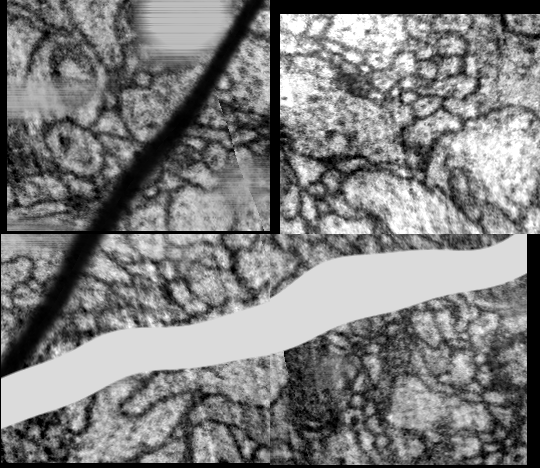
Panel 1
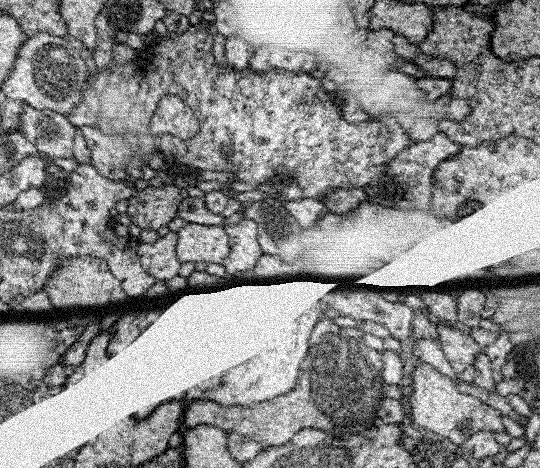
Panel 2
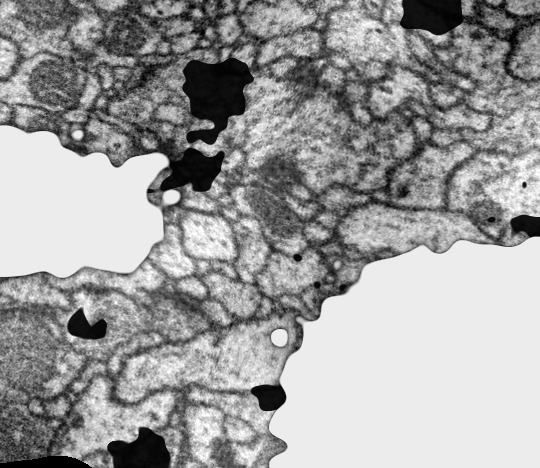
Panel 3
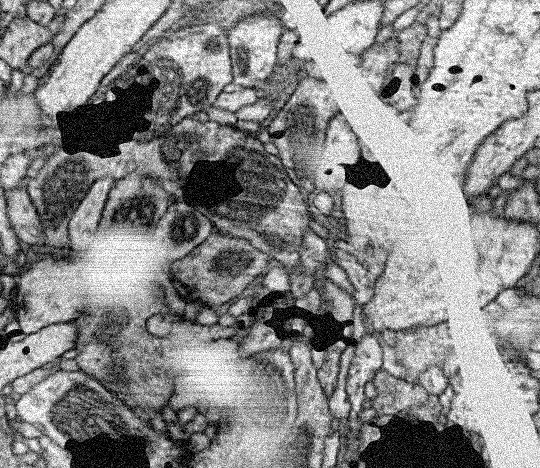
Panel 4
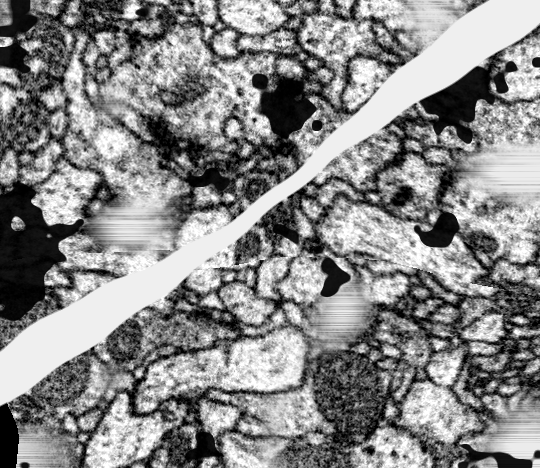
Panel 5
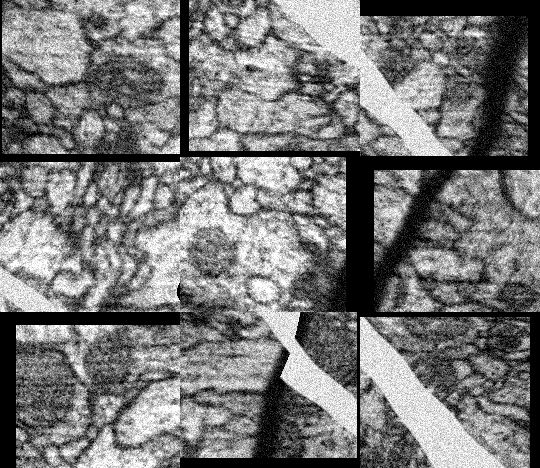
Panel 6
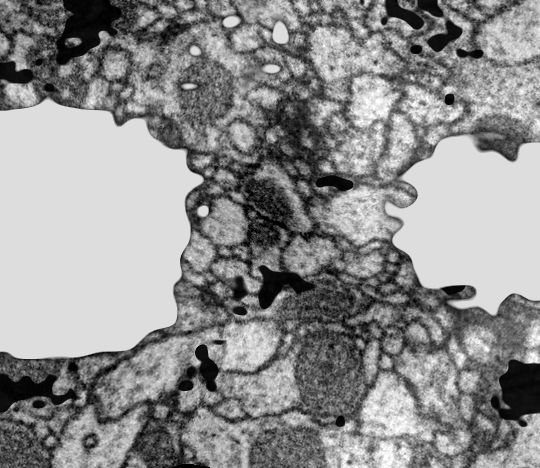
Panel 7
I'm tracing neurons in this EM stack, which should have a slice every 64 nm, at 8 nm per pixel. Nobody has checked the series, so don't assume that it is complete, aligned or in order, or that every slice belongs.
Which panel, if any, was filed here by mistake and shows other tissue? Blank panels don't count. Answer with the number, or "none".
4

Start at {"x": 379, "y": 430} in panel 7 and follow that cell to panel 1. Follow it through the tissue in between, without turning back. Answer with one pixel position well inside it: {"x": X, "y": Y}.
{"x": 414, "y": 408}

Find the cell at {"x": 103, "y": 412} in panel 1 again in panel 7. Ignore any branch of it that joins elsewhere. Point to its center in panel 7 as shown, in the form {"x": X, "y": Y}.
{"x": 73, "y": 466}

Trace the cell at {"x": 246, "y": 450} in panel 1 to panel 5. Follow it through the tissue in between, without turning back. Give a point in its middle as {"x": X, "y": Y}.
{"x": 249, "y": 427}

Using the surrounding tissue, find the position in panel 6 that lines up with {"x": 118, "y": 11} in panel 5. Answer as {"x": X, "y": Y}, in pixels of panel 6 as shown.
{"x": 516, "y": 346}

